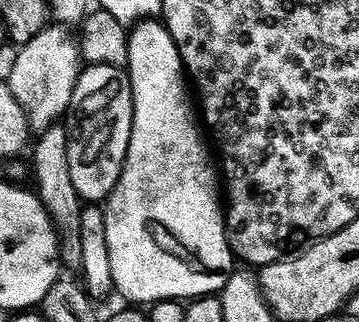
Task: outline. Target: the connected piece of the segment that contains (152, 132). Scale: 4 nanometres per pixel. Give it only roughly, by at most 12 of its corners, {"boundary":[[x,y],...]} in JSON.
{"boundary":[[134,23],[133,129],[103,204],[133,306],[235,270],[181,55]]}

